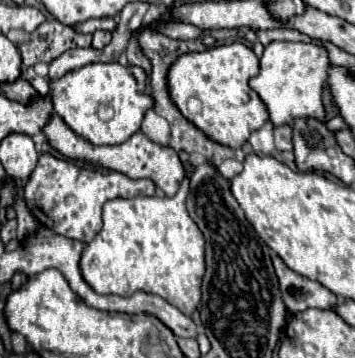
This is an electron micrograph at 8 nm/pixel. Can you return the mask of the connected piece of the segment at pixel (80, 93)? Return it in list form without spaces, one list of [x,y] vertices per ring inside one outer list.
[[[117,62],[87,64],[59,80],[33,76],[27,82],[39,94],[49,94],[55,104],[55,114],[61,116],[75,134],[89,138],[91,144],[113,146],[129,140],[141,128],[145,112],[153,108],[153,98],[149,94],[143,96],[147,74],[139,66],[121,66]]]

